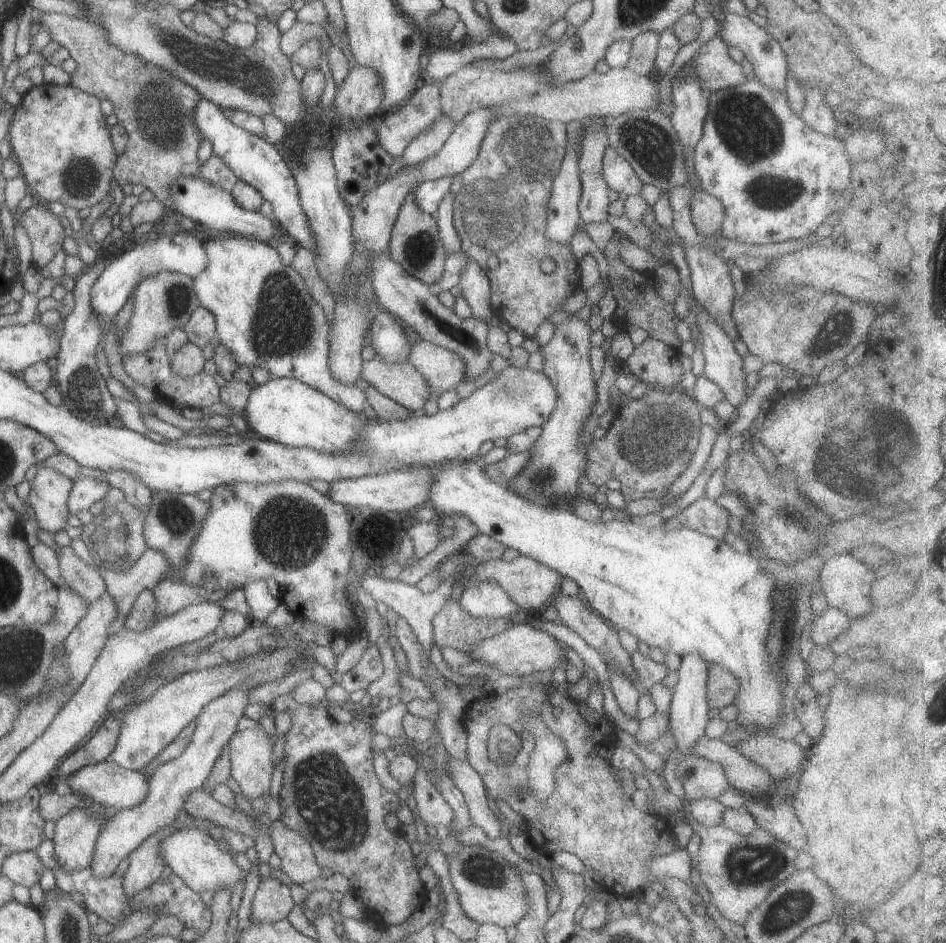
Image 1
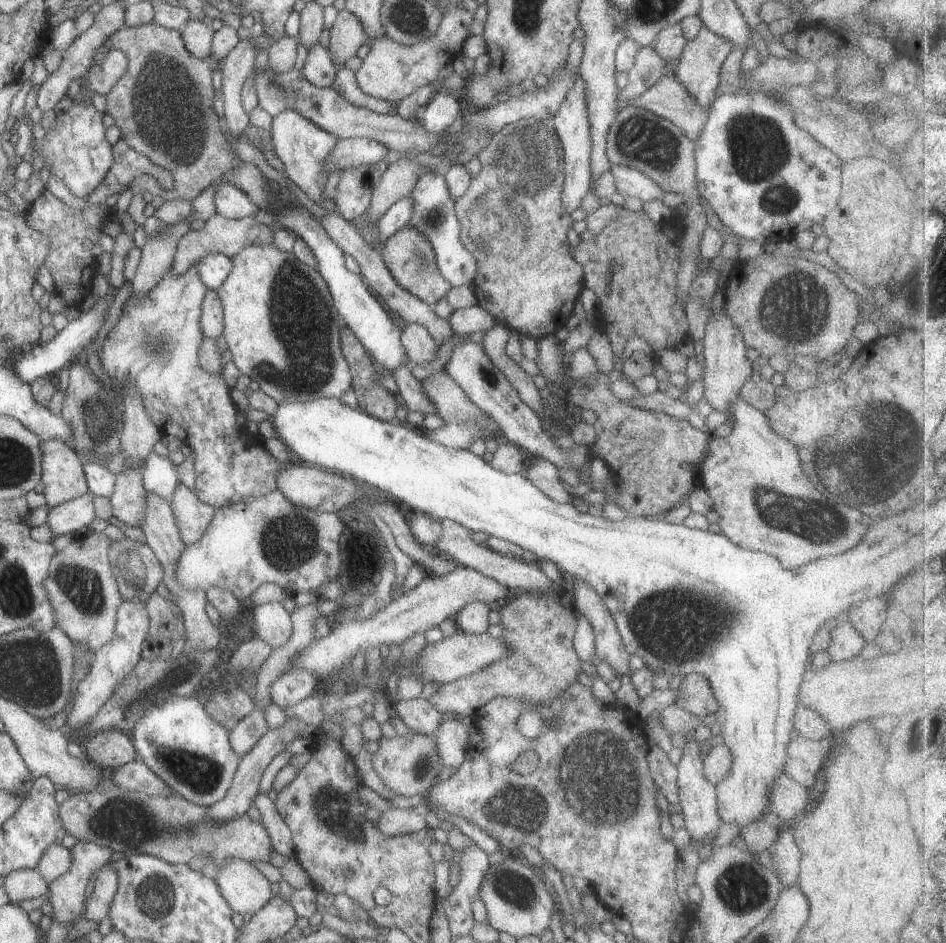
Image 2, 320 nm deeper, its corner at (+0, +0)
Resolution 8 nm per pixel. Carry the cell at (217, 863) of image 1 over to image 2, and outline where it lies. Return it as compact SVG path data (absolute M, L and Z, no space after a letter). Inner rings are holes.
M225 860L212 880L231 911L239 915L255 914L272 896L270 883L253 863L243 860Z

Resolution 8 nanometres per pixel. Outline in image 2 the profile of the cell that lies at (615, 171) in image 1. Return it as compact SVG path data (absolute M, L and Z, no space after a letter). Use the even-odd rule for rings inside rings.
M611 165L609 174L613 176L616 192L623 198L636 197L646 203L664 194L647 176L626 165Z

